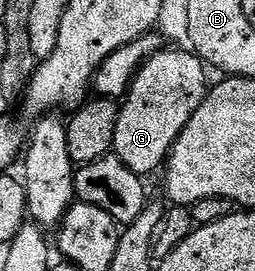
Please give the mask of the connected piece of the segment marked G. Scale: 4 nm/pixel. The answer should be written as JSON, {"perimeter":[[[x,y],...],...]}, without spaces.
{"perimeter":[[[160,49],[158,54],[148,58],[139,67],[139,73],[131,81],[131,89],[127,91],[127,97],[122,99],[119,106],[119,119],[117,120],[117,132],[115,133],[115,144],[113,153],[116,158],[126,164],[134,174],[148,176],[155,169],[166,163],[173,144],[181,136],[185,124],[197,112],[197,108],[203,103],[207,95],[209,81],[207,82],[208,67],[190,49],[167,50]]]}

